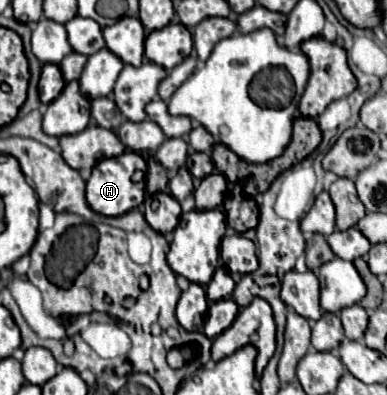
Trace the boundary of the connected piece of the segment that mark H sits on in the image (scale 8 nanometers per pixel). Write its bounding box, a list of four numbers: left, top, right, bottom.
[86,151,146,217]

